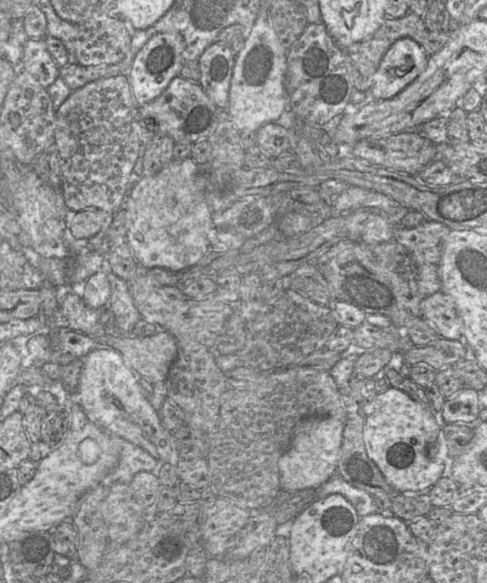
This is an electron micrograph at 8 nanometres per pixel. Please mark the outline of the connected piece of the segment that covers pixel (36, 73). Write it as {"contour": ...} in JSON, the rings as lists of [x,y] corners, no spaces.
{"contour":[[[28,39],[23,48],[20,67],[33,75],[45,89],[58,78],[58,67],[53,62],[44,39]]]}

